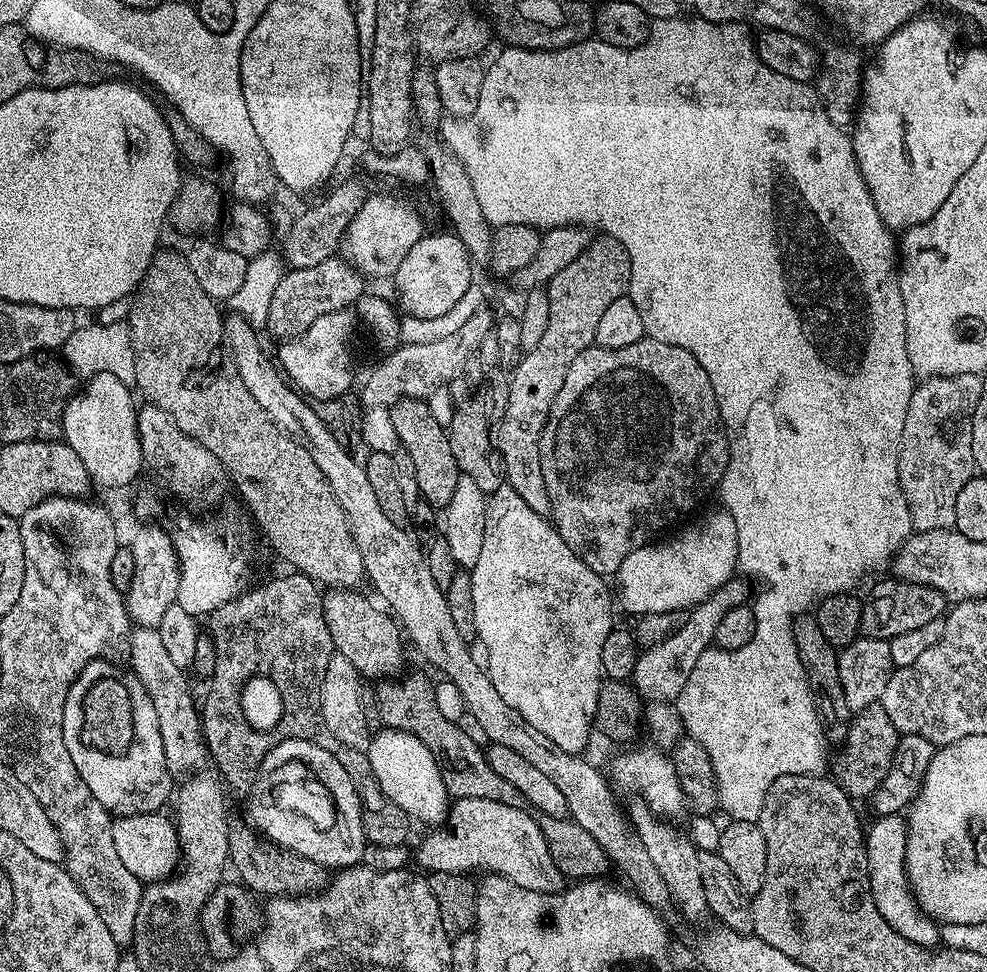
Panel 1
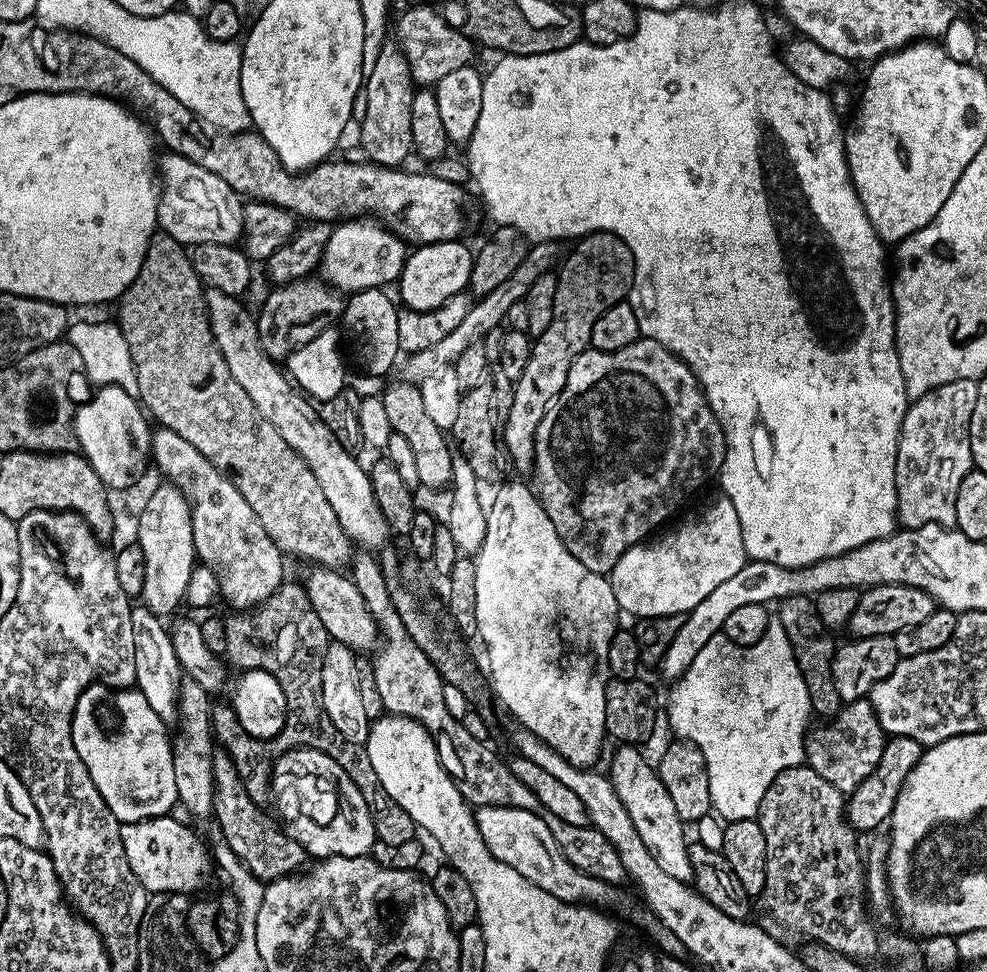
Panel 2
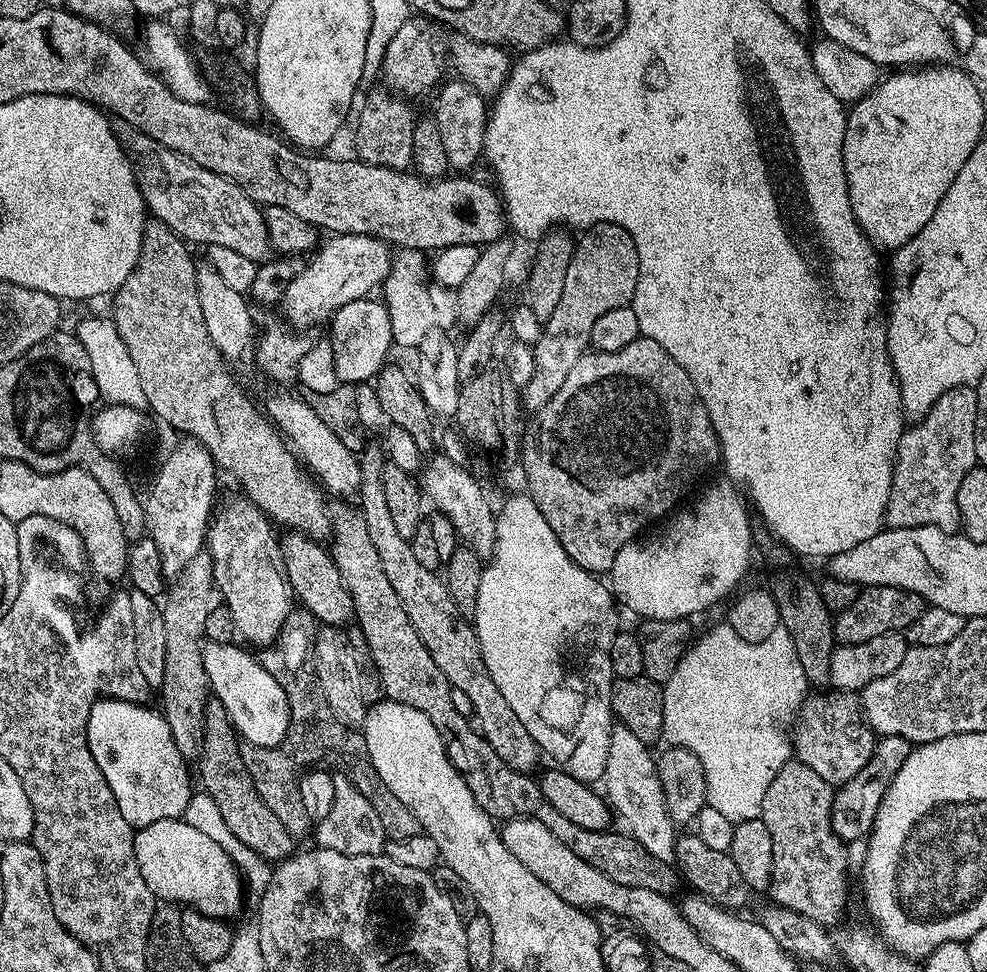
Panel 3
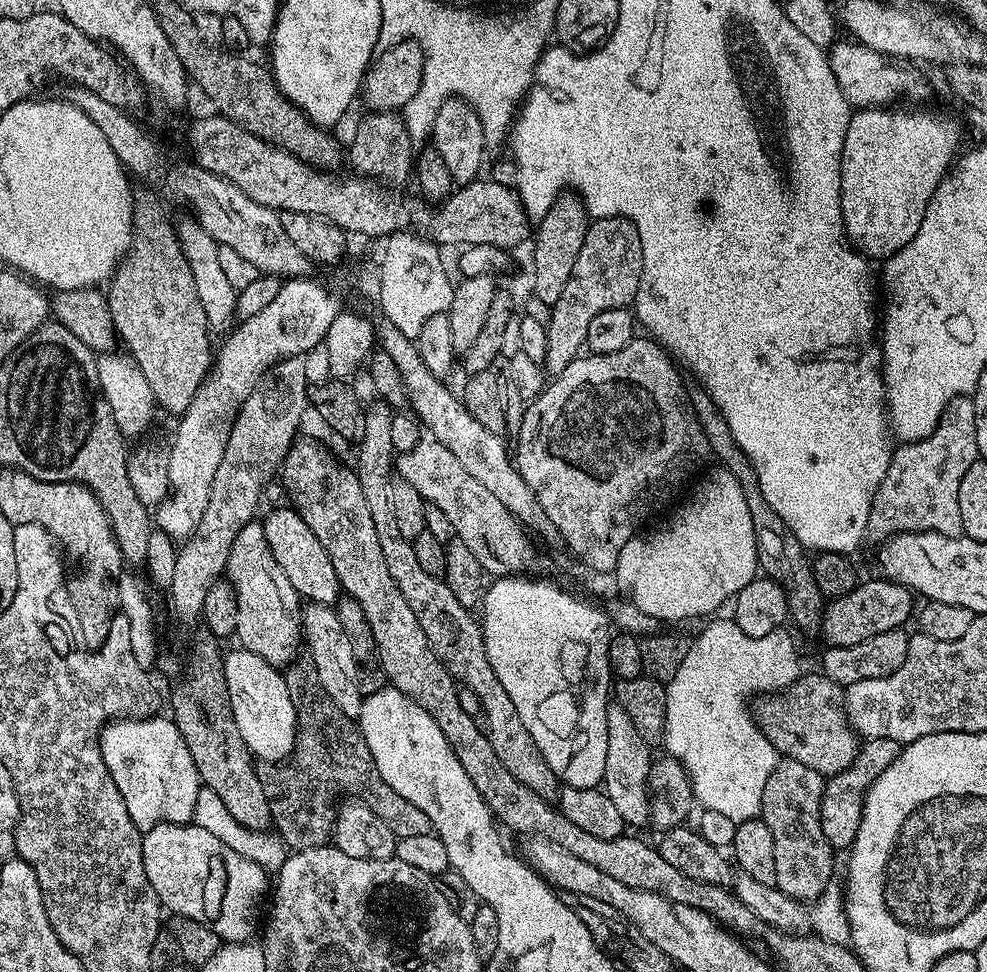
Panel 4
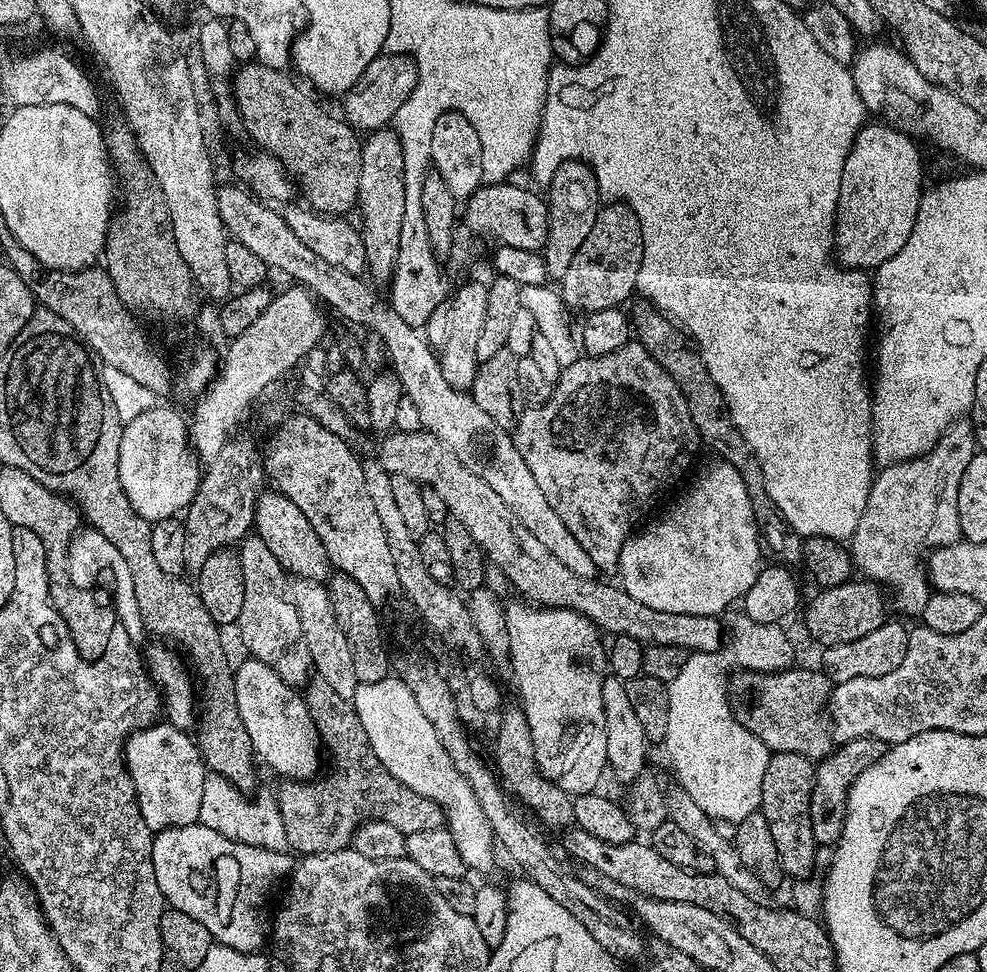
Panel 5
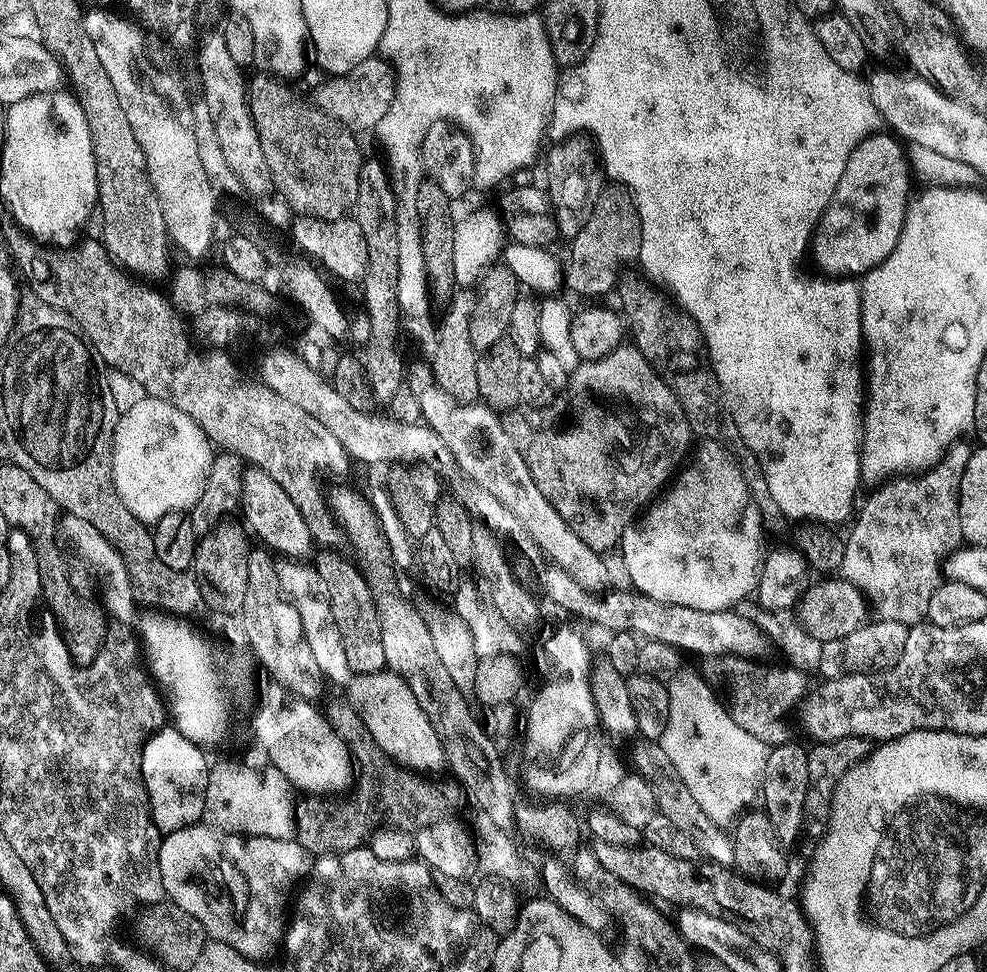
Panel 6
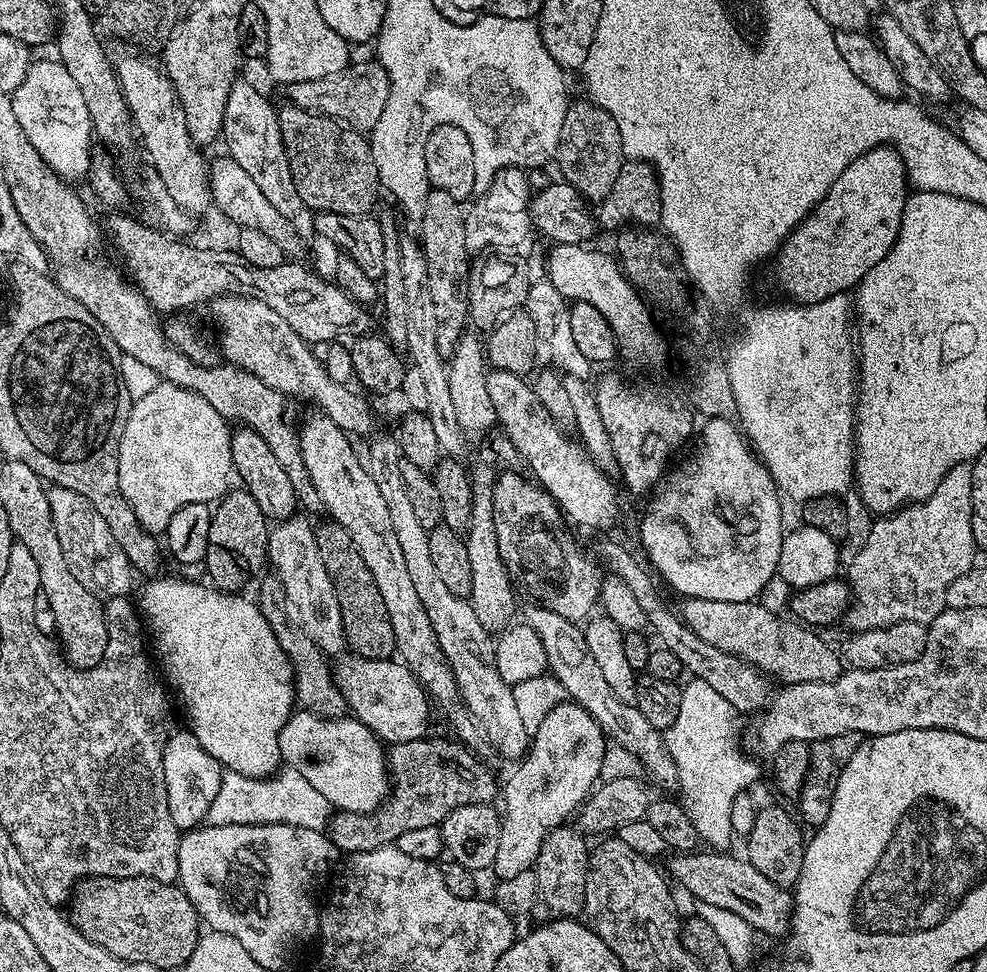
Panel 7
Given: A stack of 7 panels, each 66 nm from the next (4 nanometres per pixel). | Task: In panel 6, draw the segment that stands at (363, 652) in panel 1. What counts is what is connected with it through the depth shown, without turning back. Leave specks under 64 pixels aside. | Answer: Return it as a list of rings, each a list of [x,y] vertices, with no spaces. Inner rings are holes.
[[[248,466],[244,469],[243,512],[242,520],[247,531],[255,539],[257,536],[261,540],[259,543],[265,549],[276,554],[287,554],[292,558],[308,558],[313,555],[314,541],[310,529],[302,519],[302,514],[298,514],[298,506],[294,506],[294,502],[290,502],[290,494],[286,494],[286,490],[282,490],[282,486],[278,486],[278,482],[274,482],[274,478],[270,478],[270,474],[266,474],[261,468]]]

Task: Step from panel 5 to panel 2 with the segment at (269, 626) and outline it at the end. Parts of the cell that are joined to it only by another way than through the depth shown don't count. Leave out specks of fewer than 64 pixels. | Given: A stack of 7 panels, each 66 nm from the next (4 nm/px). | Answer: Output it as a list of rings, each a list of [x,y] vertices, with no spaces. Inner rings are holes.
[[[157,427],[153,431],[151,459],[153,465],[165,475],[163,476],[165,479],[186,490],[189,503],[192,505],[191,528],[197,559],[203,567],[208,567],[215,574],[221,597],[224,596],[225,600],[233,605],[233,609],[241,610],[249,609],[273,595],[284,582],[286,558],[280,548],[275,546],[270,534],[263,529],[258,514],[251,509],[246,498],[239,493],[228,476],[218,471],[208,459],[202,457],[202,454],[190,445],[190,442],[169,428]]]

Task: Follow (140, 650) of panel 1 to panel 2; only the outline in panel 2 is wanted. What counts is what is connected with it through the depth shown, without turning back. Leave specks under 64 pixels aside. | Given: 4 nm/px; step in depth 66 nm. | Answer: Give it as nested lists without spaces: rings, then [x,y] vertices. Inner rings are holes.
[[[143,606],[133,607],[132,621],[134,622],[134,674],[136,675],[135,689],[150,702],[150,710],[162,718],[169,726],[176,722],[176,701],[180,698],[180,681],[182,669],[174,654],[171,631],[165,621],[156,613]]]

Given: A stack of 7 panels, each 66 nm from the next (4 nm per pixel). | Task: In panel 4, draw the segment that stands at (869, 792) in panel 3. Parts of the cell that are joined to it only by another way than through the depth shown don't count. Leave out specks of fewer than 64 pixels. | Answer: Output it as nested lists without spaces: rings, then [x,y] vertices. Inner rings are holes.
[[[890,738],[865,739],[856,752],[854,762],[846,766],[838,774],[827,777],[824,781],[824,793],[822,794],[822,806],[820,807],[820,821],[822,822],[822,834],[826,834],[826,842],[834,850],[851,849],[852,842],[858,834],[858,826],[862,822],[862,810],[864,809],[864,795],[870,790],[870,786],[898,758],[901,744]]]

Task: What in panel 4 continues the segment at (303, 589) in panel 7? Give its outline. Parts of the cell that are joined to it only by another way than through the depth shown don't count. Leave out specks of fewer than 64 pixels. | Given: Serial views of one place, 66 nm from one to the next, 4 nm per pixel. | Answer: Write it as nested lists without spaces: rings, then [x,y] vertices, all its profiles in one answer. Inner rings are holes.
[[[305,603],[302,608],[302,640],[306,650],[308,646],[308,652],[312,655],[310,664],[318,674],[318,682],[322,684],[331,701],[345,716],[359,717],[364,701],[358,686],[360,665],[356,663],[354,646],[346,630],[342,630],[342,622],[338,622],[335,607],[327,604]]]

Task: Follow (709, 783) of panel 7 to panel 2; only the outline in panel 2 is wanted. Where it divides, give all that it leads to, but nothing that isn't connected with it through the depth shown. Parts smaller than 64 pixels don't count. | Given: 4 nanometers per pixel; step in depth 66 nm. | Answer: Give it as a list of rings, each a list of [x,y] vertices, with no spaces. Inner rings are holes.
[[[778,622],[767,625],[759,639],[747,646],[723,634],[711,637],[698,655],[704,656],[704,676],[688,680],[682,674],[671,685],[671,735],[694,742],[702,754],[708,752],[712,812],[724,822],[755,820],[770,782],[782,770],[799,768],[806,760],[800,753],[800,732],[808,735],[808,719],[813,719],[814,713],[802,670],[794,662],[790,638]]]

